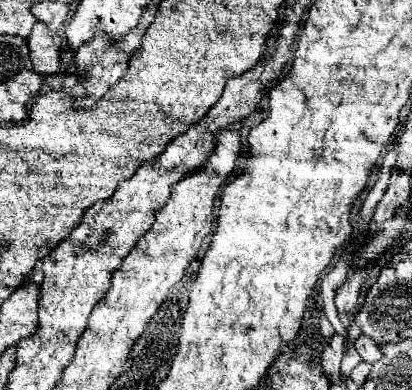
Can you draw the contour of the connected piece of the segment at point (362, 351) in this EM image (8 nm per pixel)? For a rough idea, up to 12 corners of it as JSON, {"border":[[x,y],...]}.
{"border":[[364,334],[354,340],[356,352],[366,362],[382,356],[380,346]]}

